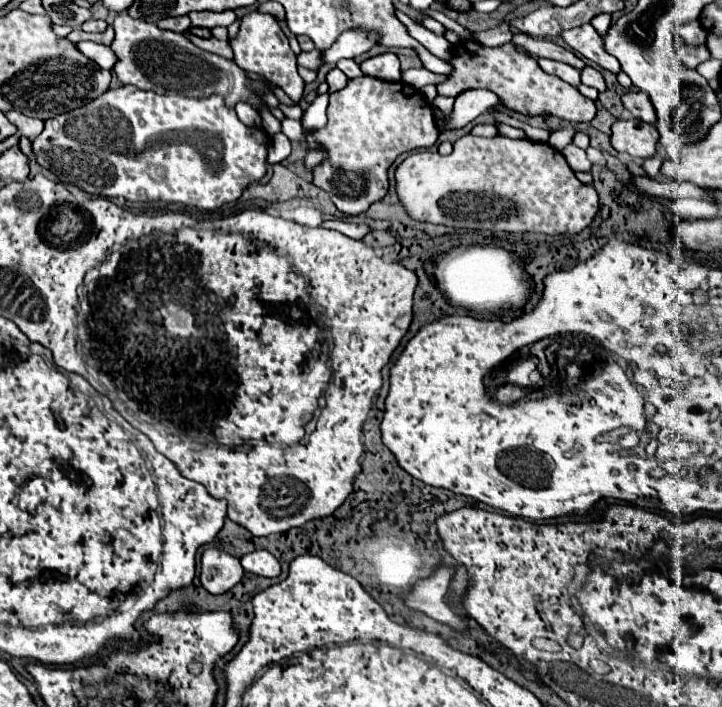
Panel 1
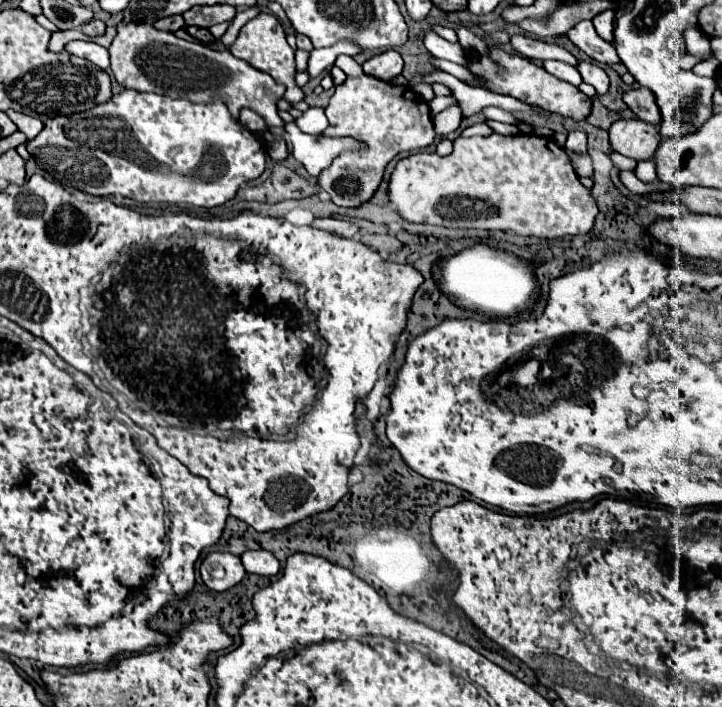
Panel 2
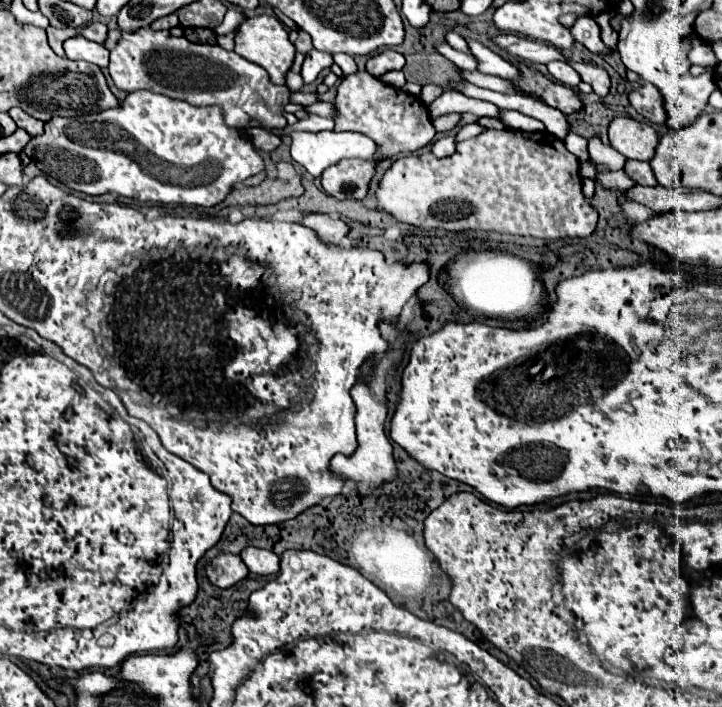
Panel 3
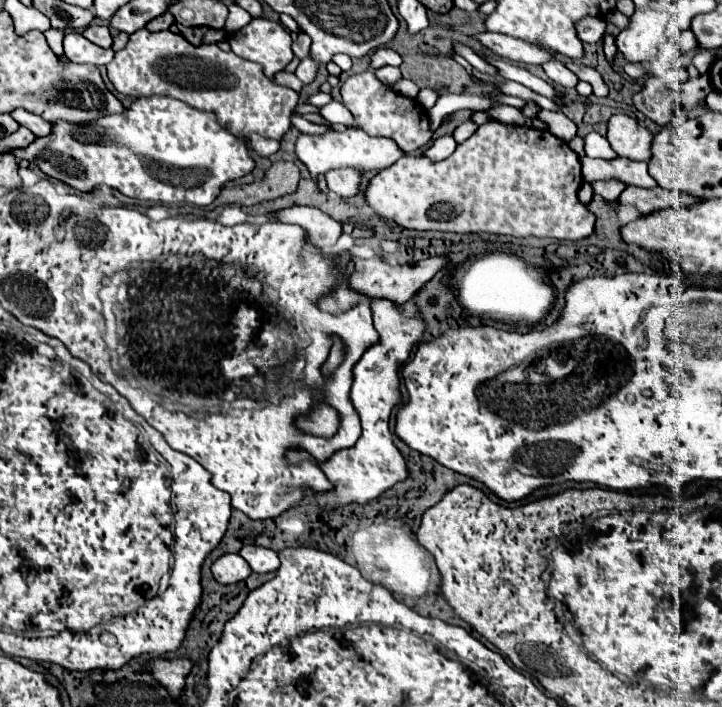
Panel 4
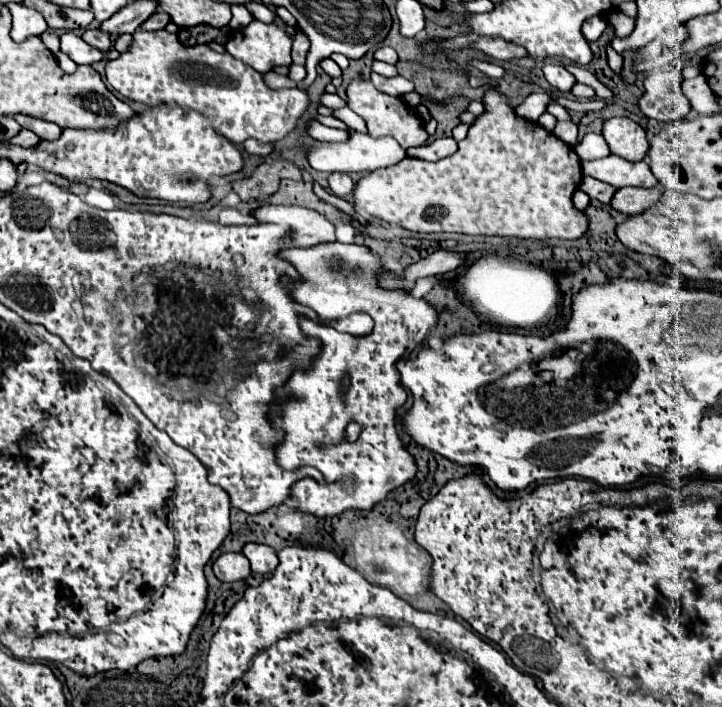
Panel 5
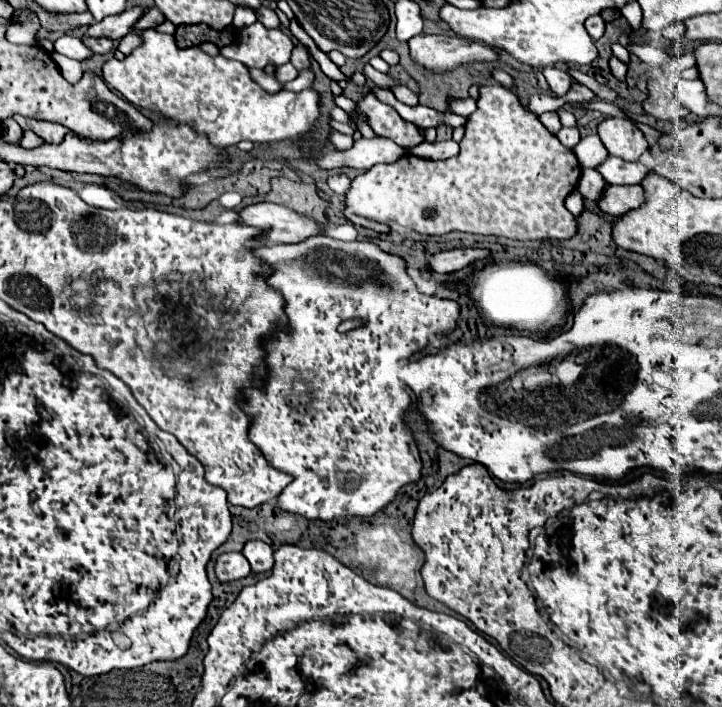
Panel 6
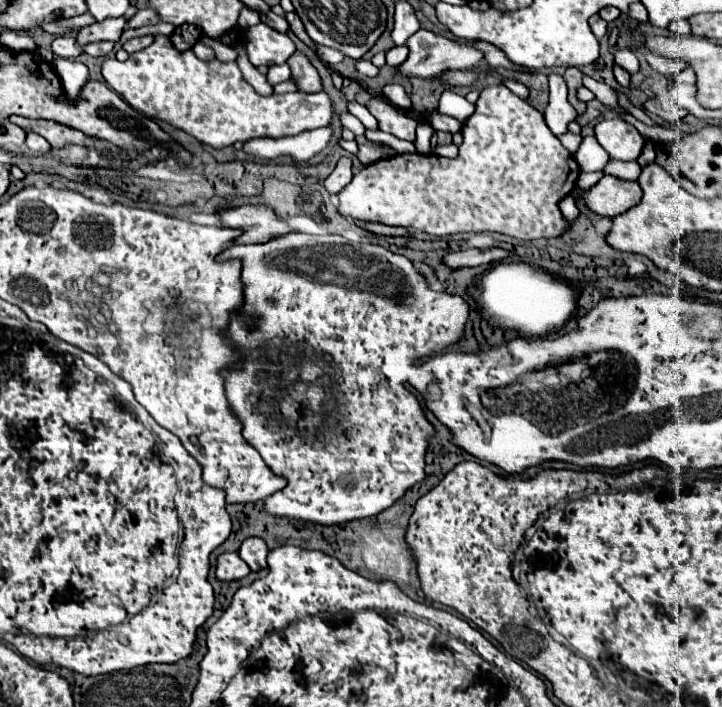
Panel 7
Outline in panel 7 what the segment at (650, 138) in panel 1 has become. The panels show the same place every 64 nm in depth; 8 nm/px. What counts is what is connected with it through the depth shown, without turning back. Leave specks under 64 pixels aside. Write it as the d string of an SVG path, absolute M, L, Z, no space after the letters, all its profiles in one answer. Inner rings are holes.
M608 118L596 124L596 138L616 160L638 160L644 150L644 136L622 118Z

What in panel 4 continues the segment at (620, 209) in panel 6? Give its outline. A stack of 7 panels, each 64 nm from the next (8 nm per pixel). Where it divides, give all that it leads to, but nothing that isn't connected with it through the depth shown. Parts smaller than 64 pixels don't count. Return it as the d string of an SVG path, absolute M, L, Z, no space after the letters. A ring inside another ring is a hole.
M628 186L620 194L620 204L634 204L640 208L642 214L652 214L656 210L664 208L688 208L698 204L702 198L686 194L686 192L672 192L664 188L638 188L638 186Z

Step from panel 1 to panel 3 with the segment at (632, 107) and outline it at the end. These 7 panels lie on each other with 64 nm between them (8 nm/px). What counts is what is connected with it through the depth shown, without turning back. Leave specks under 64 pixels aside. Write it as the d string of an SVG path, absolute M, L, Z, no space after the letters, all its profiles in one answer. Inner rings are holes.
M642 84L638 90L628 94L628 102L634 106L638 114L642 114L652 124L664 124L664 100L660 100L660 92L652 88L652 84Z

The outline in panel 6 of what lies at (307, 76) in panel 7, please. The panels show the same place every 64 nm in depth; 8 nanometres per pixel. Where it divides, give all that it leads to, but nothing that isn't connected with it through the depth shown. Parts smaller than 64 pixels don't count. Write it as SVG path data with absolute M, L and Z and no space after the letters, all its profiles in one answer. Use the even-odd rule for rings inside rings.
M298 42L298 44L294 46L294 50L292 50L292 60L290 60L290 62L296 64L296 68L300 68L300 70L304 70L304 68L310 66L310 52L308 52L308 48L306 48L302 42Z

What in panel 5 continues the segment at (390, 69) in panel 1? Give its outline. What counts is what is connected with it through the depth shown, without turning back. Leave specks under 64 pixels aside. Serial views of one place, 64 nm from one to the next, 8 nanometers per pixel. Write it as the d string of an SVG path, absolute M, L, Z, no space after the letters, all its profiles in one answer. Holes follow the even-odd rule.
M384 46L384 48L378 48L378 50L374 52L374 60L388 62L388 64L396 64L396 62L398 62L398 54L396 54L392 48Z

